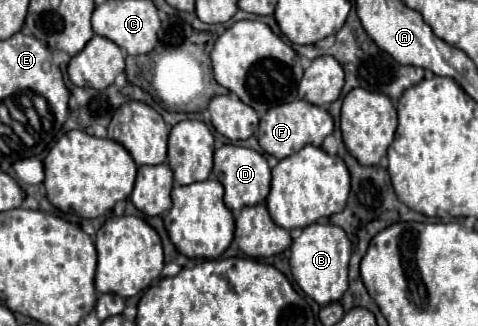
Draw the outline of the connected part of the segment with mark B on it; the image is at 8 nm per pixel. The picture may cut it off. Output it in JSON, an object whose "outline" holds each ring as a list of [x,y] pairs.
{"outline":[[[312,223],[302,229],[302,235],[292,243],[290,267],[294,281],[300,289],[312,297],[318,305],[340,301],[344,291],[348,289],[348,261],[350,261],[350,239],[346,237],[342,227],[332,223]]]}

